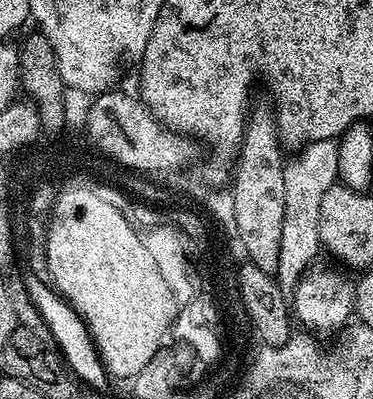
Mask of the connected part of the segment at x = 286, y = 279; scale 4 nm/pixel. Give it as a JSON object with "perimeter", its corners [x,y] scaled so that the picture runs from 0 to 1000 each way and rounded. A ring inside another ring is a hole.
{"perimeter":[[[869,404],[853,406],[847,424],[802,424],[799,416],[775,411],[761,426],[761,456],[767,459],[767,519],[756,559],[756,619],[735,692],[751,709],[751,727],[764,739],[780,739],[791,734],[818,679],[850,652],[847,632],[861,632],[855,511],[863,489],[871,489],[877,474],[895,461],[895,434],[882,406],[879,414]]]}

